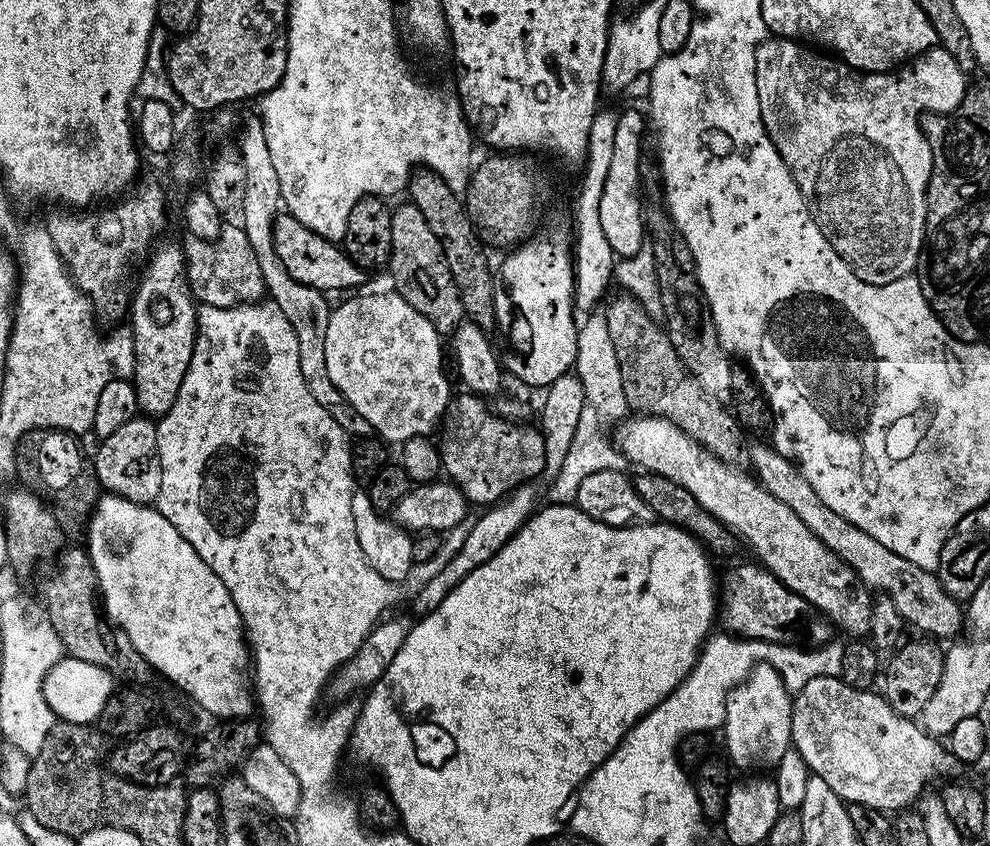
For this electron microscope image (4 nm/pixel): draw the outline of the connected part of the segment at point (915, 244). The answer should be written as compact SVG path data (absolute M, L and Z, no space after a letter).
M766 38L756 47L756 85L758 86L758 106L762 114L762 126L774 142L774 150L786 162L798 190L802 190L803 198L807 208L811 211L818 228L823 237L834 247L836 253L849 264L858 278L867 284L885 284L894 282L898 278L911 275L916 268L917 258L923 248L925 210L927 208L928 179L932 173L932 155L928 145L928 137L924 134L922 117L925 114L943 114L953 112L963 102L966 93L966 74L946 54L942 47L926 50L922 55L914 57L886 72L861 72L843 60L832 54L825 54L823 51L811 52L803 48L803 43L792 38Z

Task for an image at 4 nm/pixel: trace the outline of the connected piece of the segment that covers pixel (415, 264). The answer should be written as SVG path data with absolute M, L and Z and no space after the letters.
M410 202L403 203L392 208L392 253L386 269L387 275L392 275L391 287L396 295L403 296L406 302L410 302L410 306L414 306L414 310L421 312L435 326L437 332L451 334L455 332L456 325L465 319L462 298L454 282L454 274L450 274L450 266L446 266L442 242L434 238L434 230L430 230L426 214L422 214L422 210L418 210L418 206Z

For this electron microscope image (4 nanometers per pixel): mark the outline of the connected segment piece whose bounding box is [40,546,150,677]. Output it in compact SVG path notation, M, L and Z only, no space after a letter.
M68 546L59 553L59 560L61 568L53 576L41 578L40 596L44 599L45 610L48 611L45 612L46 619L58 634L65 653L99 668L106 668L117 677L149 675L148 664L142 654L134 650L134 642L130 642L130 638L126 638L122 629L102 615L102 608L98 603L94 564L90 562L88 552Z

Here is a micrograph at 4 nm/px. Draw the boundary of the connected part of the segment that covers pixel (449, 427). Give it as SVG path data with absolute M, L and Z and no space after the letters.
M461 391L461 396L453 395L448 401L448 409L444 412L444 419L442 421L442 427L438 432L438 447L440 452L440 462L442 465L442 472L445 477L451 483L457 484L462 490L462 494L468 499L469 505L476 506L491 506L496 503L497 500L503 500L508 493L513 492L519 484L526 484L537 479L536 475L539 477L544 470L544 464L548 461L546 458L546 446L544 445L544 434L540 431L539 427L532 426L532 428L527 428L524 424L516 424L520 422L513 422L511 419L505 418L495 411L492 412L487 408L485 401L481 397L467 391Z

